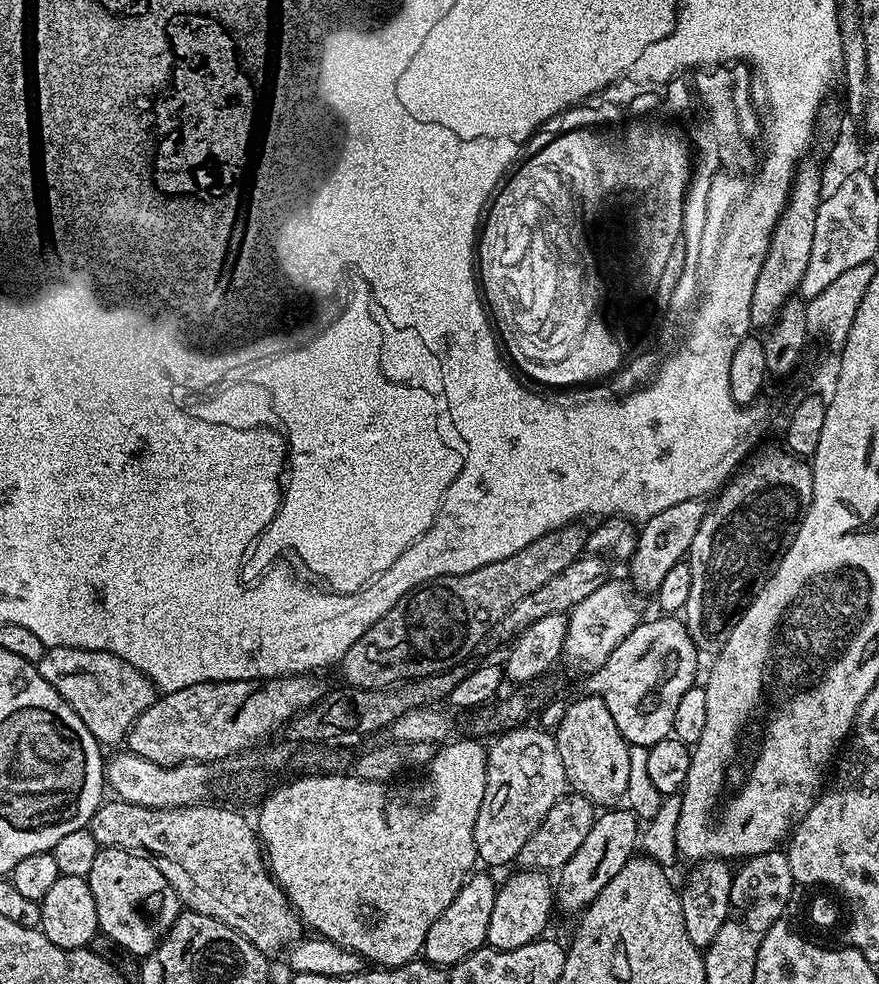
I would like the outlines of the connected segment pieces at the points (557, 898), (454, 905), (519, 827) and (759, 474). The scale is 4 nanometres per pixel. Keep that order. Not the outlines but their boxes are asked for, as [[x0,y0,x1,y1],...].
[[554,806,642,914],[422,871,498,968],[474,726,568,869],[682,448,812,653]]

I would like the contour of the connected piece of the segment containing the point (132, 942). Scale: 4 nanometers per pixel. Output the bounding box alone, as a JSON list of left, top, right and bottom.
[86,848,182,956]

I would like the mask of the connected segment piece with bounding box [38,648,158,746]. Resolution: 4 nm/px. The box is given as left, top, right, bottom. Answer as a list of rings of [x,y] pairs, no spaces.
[[[50,648],[38,665],[42,678],[82,718],[86,730],[101,745],[116,744],[125,739],[134,721],[158,697],[158,689],[130,662],[109,652],[91,652],[85,648]]]

